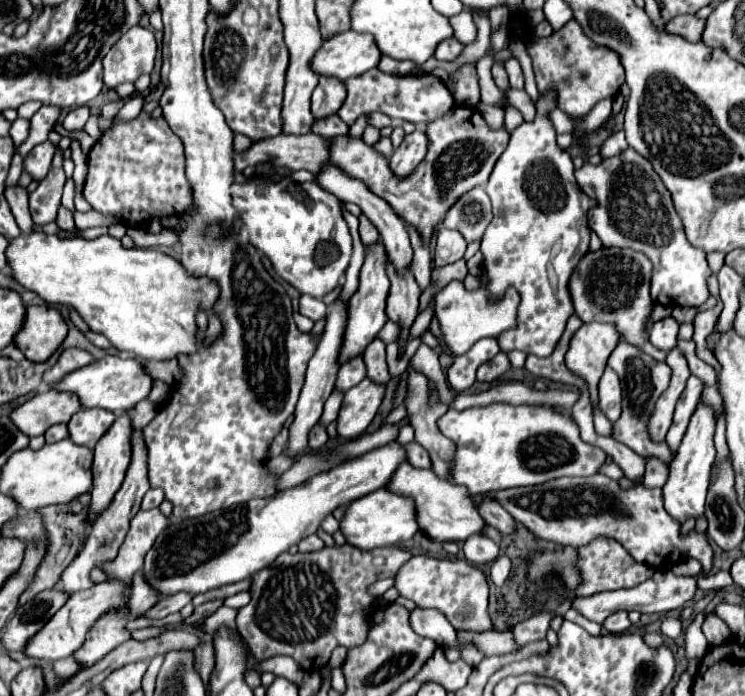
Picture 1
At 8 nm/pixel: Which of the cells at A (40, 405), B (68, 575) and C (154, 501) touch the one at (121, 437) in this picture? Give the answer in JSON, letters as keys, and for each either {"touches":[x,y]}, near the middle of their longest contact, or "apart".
{"A":"apart","B":{"touches":[124,477]},"C":"apart"}

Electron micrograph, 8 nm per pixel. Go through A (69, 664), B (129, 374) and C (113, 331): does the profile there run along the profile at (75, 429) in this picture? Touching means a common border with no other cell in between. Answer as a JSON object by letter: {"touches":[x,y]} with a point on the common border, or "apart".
{"A":"apart","B":{"touches":[101,408]},"C":"apart"}

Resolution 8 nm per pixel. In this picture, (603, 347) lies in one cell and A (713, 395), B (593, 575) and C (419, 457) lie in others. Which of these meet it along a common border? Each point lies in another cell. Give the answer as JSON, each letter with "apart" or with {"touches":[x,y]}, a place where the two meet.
{"A":"apart","B":"apart","C":"apart"}

